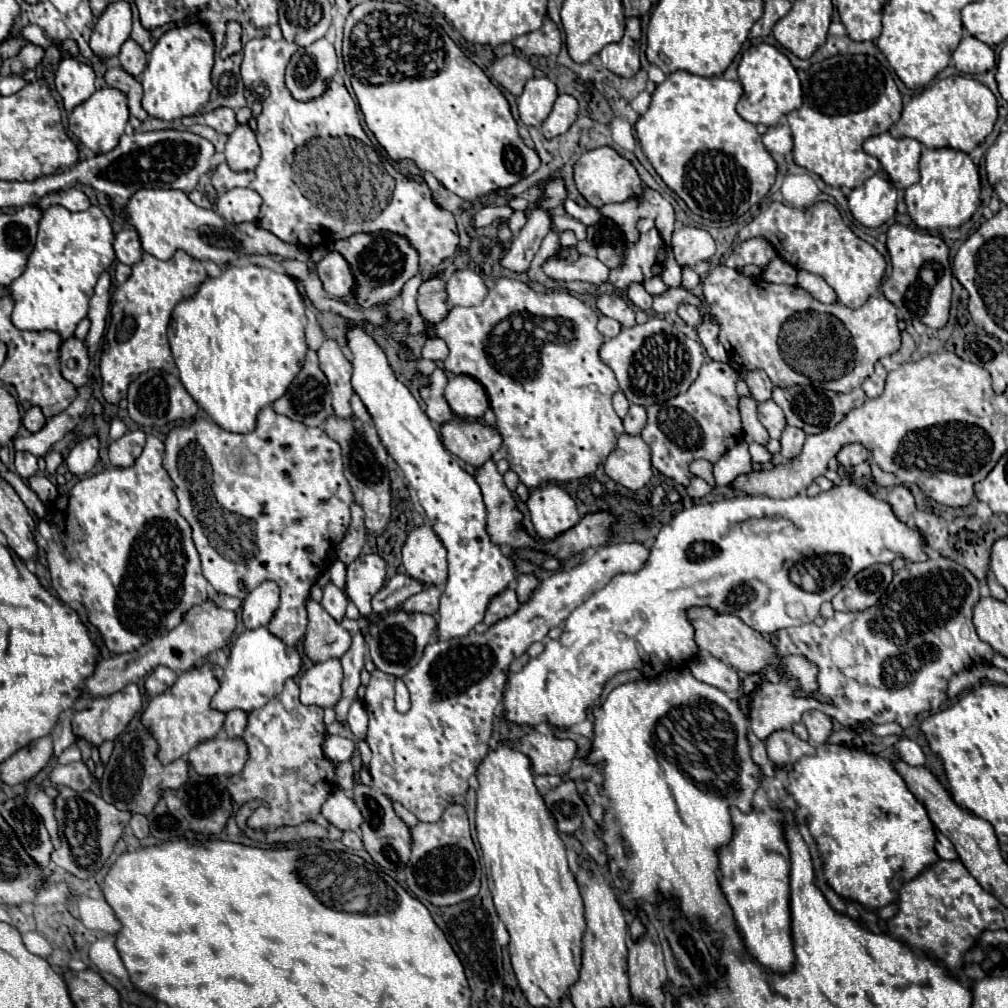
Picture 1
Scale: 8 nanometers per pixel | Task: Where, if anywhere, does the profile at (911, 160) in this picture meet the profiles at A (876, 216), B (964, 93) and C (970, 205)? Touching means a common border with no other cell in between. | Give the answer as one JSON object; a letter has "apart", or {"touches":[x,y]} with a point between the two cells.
{"A":{"touches":[890,179]},"B":{"touches":[906,137]},"C":{"touches":[918,170]}}

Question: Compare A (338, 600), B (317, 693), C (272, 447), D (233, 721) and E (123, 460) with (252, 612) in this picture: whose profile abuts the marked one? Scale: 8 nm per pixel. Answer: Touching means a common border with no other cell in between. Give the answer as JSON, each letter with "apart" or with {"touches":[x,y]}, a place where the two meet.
{"A":"apart","B":"apart","C":{"touches":[278,595]},"D":"apart","E":"apart"}

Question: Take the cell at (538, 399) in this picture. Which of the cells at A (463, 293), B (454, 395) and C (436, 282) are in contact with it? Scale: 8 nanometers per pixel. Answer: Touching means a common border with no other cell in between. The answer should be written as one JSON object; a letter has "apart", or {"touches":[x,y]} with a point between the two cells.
{"A":{"touches":[471,305]},"B":{"touches":[477,381]},"C":{"touches":[442,319]}}

